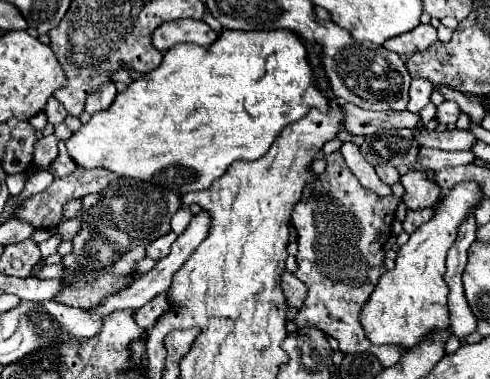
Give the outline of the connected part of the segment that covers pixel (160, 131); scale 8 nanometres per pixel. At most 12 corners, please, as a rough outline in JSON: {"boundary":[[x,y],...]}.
{"boundary":[[294,32],[178,44],[68,140],[172,192],[330,112]]}

